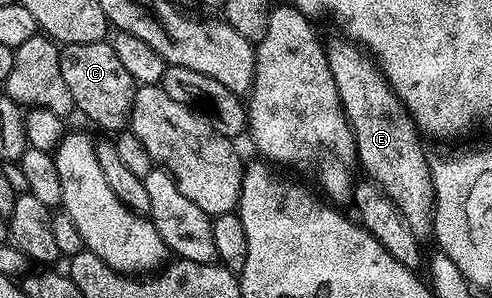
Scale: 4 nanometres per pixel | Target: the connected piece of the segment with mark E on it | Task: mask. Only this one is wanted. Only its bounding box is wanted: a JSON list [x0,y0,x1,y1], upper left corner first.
[328,40,436,240]

